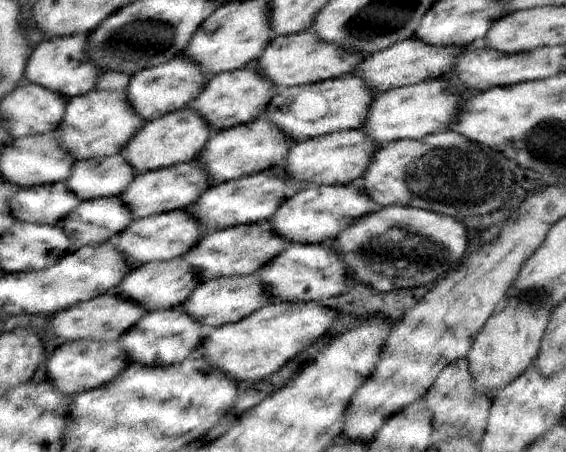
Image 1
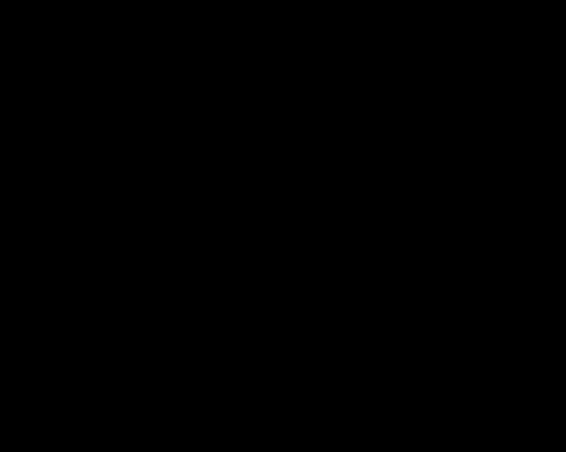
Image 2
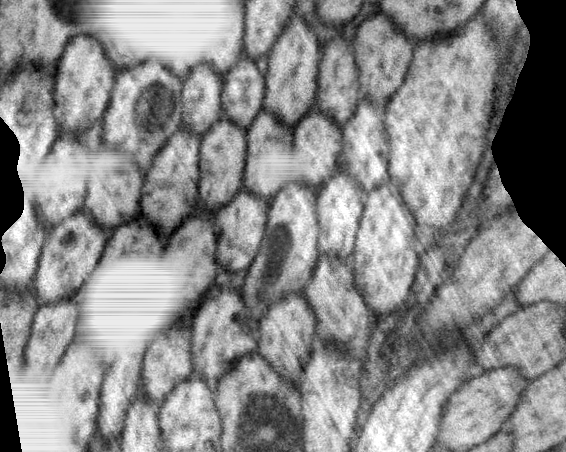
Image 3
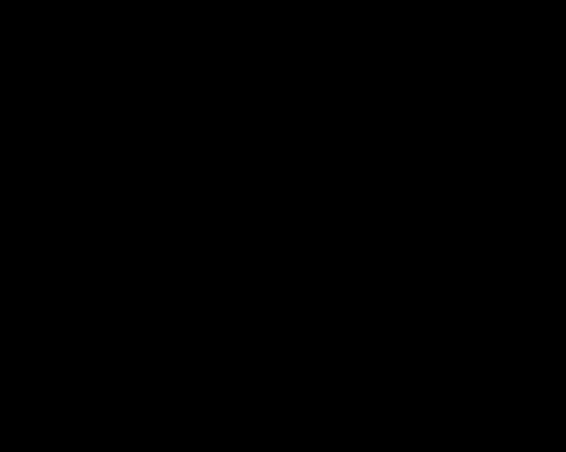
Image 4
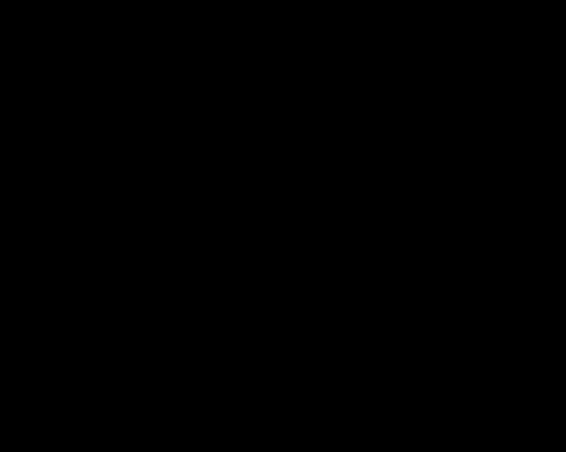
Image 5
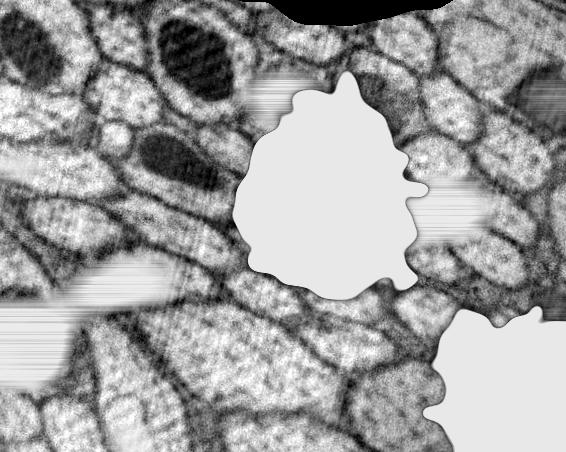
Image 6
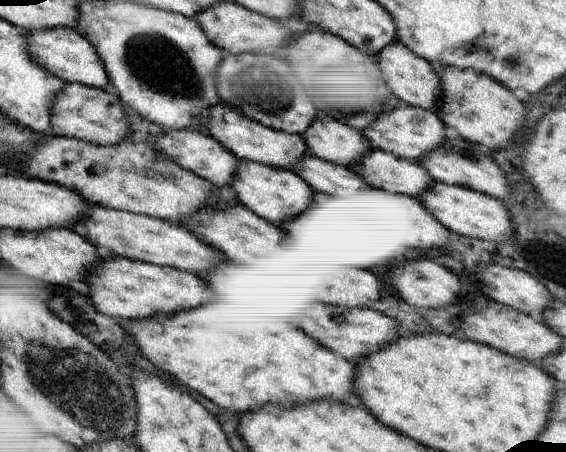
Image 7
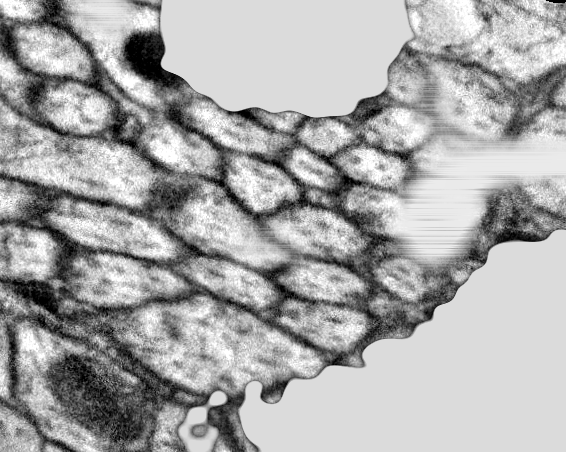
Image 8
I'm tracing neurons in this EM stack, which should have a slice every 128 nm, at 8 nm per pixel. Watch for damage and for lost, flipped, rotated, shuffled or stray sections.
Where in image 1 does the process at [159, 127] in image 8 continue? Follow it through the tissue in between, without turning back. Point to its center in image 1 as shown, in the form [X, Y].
[251, 199]

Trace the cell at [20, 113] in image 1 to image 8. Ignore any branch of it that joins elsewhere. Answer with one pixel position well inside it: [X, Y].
[401, 76]

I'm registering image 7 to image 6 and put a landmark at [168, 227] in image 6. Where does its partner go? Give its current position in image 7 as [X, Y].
[170, 245]

